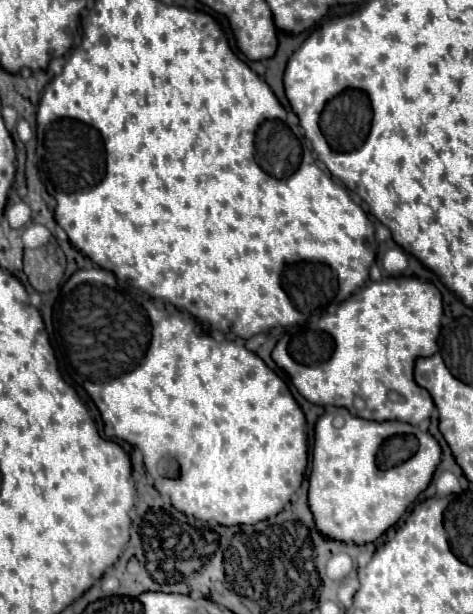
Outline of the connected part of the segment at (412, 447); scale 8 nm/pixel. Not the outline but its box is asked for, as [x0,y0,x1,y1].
[309,408,441,544]

